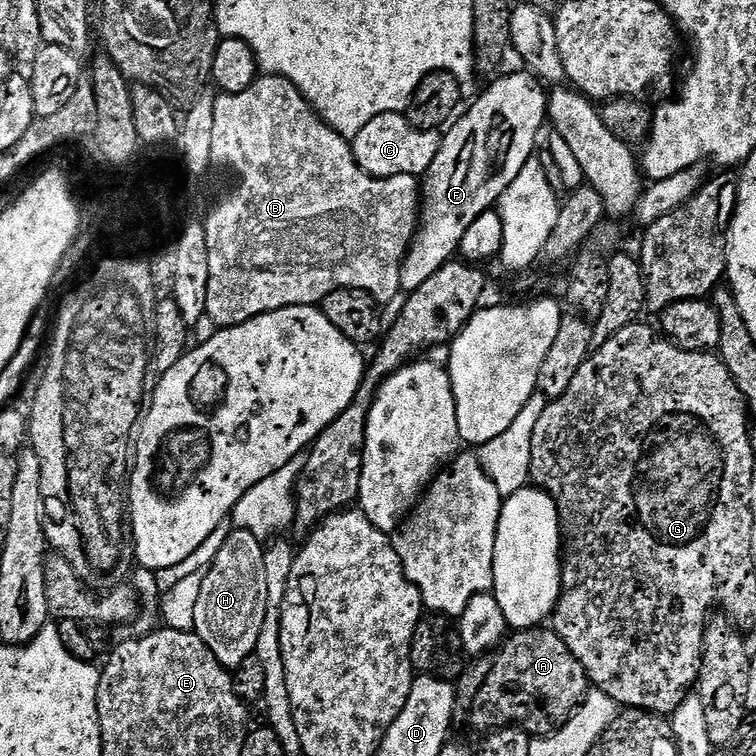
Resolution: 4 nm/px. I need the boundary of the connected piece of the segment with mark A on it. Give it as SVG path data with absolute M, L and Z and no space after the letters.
M537 626L517 631L513 636L516 637L512 641L499 645L497 656L491 661L496 672L487 669L492 676L492 709L497 721L511 722L536 738L547 736L555 732L584 699L590 688L588 673L554 630Z

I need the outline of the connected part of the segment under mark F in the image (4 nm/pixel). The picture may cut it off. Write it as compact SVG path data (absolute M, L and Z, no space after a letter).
M521 71L512 72L509 76L497 75L492 80L493 84L469 106L468 113L460 121L457 119L443 133L438 154L422 177L418 227L400 267L400 286L405 293L418 290L418 286L422 286L422 282L426 282L430 274L437 272L457 255L462 234L466 234L466 226L470 226L470 222L474 222L478 214L489 211L508 189L510 182L518 178L522 166L526 166L526 162L533 159L535 152L532 151L536 148L540 127L546 124L548 96L545 85L531 71Z

